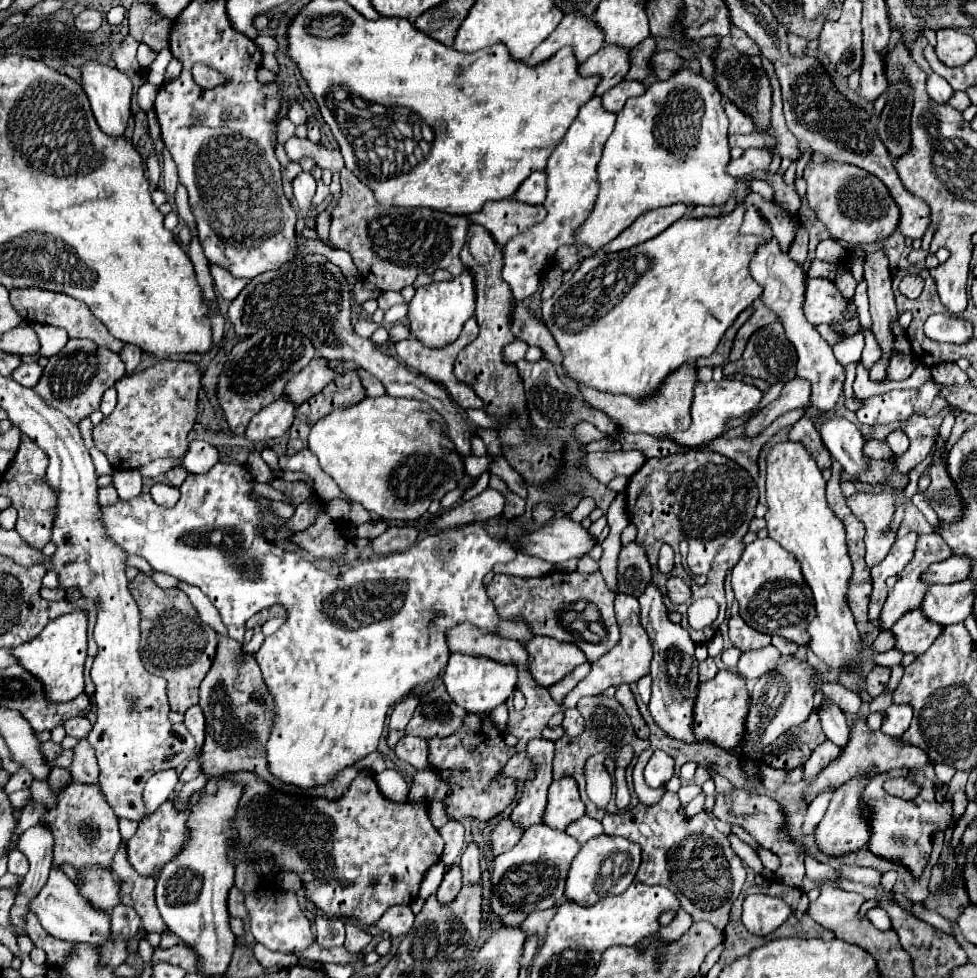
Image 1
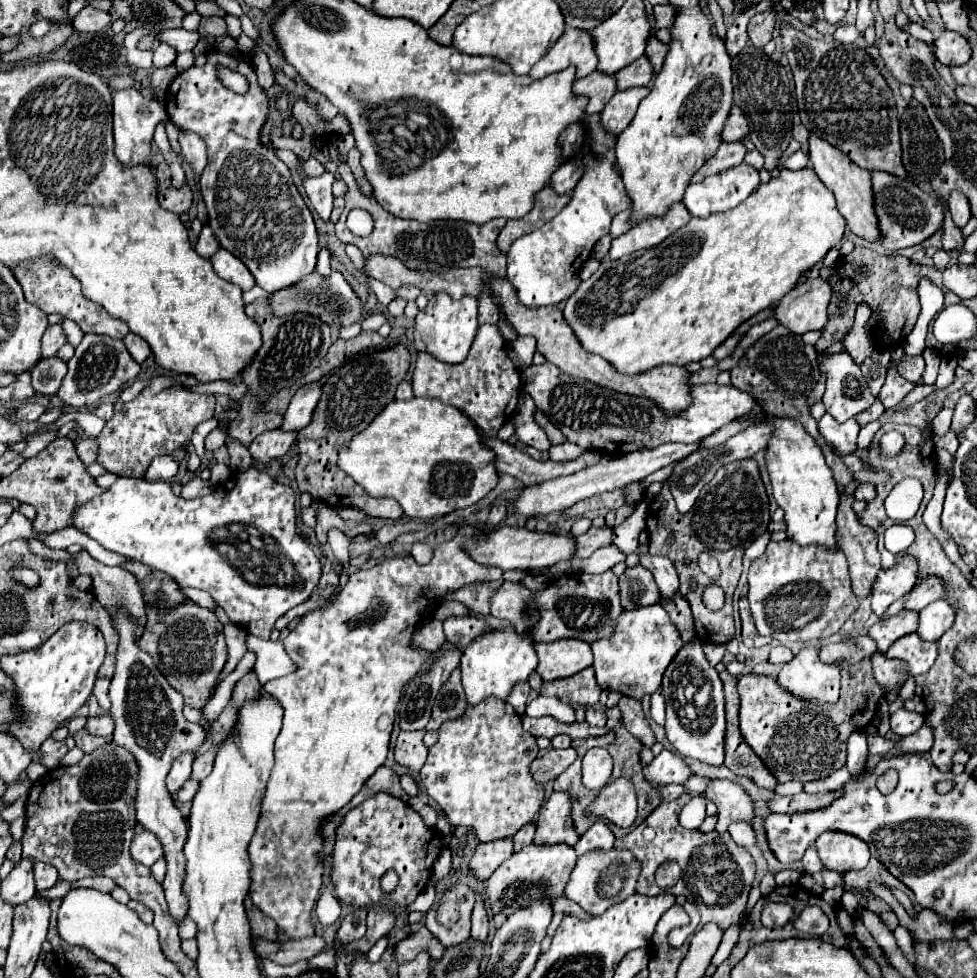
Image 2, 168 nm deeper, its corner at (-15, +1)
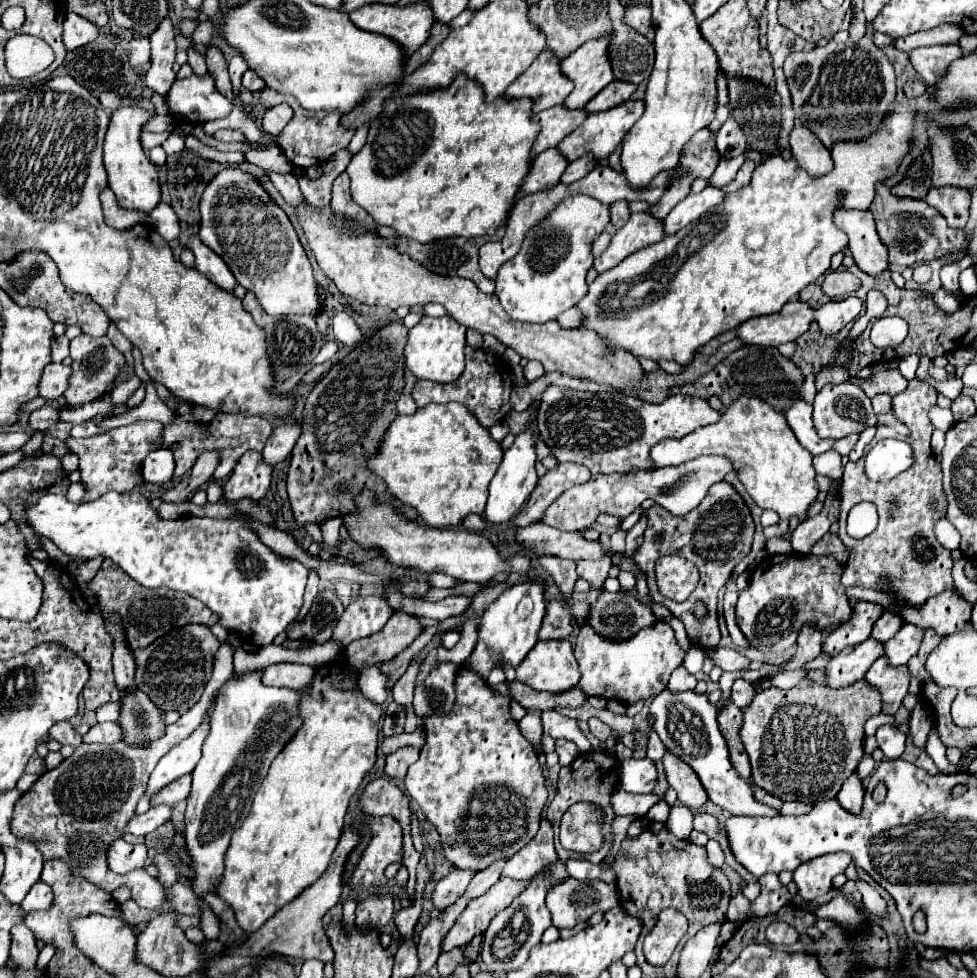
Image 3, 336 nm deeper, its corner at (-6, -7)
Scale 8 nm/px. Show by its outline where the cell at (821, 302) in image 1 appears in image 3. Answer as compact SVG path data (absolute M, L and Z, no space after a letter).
M789 301L783 305L783 309L779 313L771 313L771 315L761 315L761 317L753 317L745 323L741 323L737 327L737 339L743 341L743 345L759 345L759 347L777 347L781 343L787 341L795 341L799 335L803 335L809 329L809 323L813 321L813 309L809 309L809 305L805 305L803 301Z

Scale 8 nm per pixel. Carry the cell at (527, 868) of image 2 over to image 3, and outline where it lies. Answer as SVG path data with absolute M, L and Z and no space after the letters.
M499 879L485 895L467 905L467 909L455 921L453 929L443 937L441 951L465 947L475 935L485 933L491 919L499 911L509 907L523 887L527 887L527 883L515 883L513 879Z

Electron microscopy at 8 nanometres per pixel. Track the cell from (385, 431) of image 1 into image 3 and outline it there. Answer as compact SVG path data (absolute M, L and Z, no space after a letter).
M431 403L419 409L415 415L399 415L391 423L383 439L383 447L367 463L371 471L387 483L391 495L401 503L415 507L429 527L459 527L467 515L483 515L487 503L487 487L501 463L501 455L501 445L491 439L489 431L465 405Z

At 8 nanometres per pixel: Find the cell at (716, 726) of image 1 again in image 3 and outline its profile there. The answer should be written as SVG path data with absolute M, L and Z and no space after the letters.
M823 669L809 671L793 689L769 687L759 691L743 713L741 739L745 751L751 759L751 779L753 785L765 789L767 793L779 797L781 801L801 801L807 805L817 805L821 799L835 799L845 779L855 773L857 765L863 759L863 725L867 719L881 711L879 695L859 681L847 689L831 691L825 685Z

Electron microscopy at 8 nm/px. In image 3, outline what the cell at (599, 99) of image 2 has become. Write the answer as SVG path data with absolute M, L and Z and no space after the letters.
M565 105L535 113L533 121L537 121L541 125L541 131L531 147L531 157L537 157L541 151L545 151L549 147L555 147L555 143L559 143L559 139L563 139L571 131L575 131L575 127L579 127L579 123L583 123L585 119L587 119L585 109L569 111Z

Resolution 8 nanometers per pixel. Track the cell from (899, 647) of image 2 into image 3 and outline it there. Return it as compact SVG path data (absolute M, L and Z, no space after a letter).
M879 657L867 671L865 681L881 693L883 713L897 713L903 697L909 689L909 669L903 667L887 667L883 657Z

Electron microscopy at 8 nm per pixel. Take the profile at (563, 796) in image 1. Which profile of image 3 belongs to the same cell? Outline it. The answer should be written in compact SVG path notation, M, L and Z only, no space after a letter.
M543 819L535 839L531 839L531 843L523 847L523 851L519 851L513 859L505 863L501 877L509 877L515 881L533 879L539 871L545 869L547 863L553 863L555 859L557 853L553 847L553 827L547 819Z

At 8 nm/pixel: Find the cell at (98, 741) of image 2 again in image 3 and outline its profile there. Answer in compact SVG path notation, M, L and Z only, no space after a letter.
M69 721L55 723L55 727L51 727L51 731L49 731L49 737L57 739L61 745L73 745L73 747L81 745L81 735L73 729L73 725Z

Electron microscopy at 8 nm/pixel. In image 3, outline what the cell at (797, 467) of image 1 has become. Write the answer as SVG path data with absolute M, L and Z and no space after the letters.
M743 395L723 409L715 425L699 427L683 439L665 439L651 449L651 461L655 467L681 465L701 455L727 457L751 499L761 509L775 511L781 519L789 519L793 515L805 519L809 505L819 493L815 469L811 465L811 453L795 439L785 415L757 397Z

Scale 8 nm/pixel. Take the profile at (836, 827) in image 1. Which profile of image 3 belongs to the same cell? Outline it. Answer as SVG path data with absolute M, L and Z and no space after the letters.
M829 853L829 855L815 857L815 859L799 865L793 873L797 893L805 901L811 901L819 895L825 895L831 889L833 877L843 873L849 863L851 863L851 855Z

